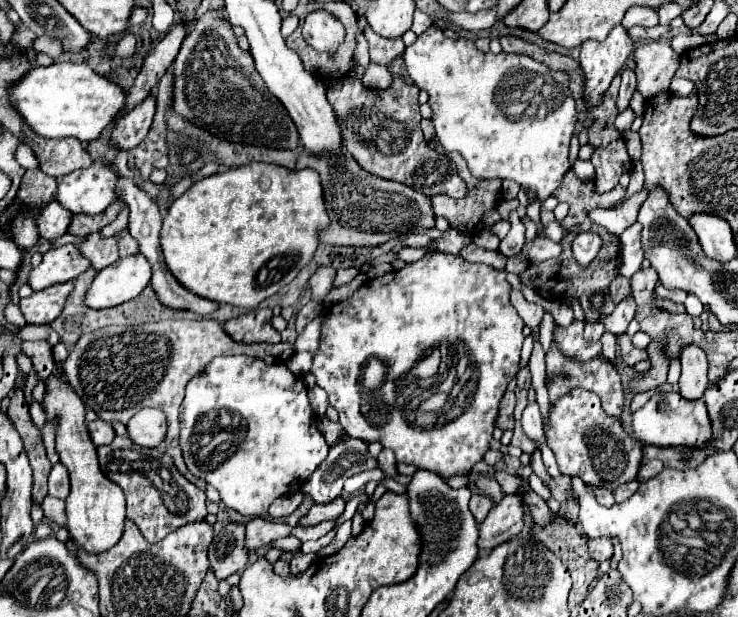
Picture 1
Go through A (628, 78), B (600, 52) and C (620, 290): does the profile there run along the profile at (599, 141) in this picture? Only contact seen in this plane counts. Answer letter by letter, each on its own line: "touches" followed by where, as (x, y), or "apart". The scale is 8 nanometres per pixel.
A: touches (618, 93)
B: touches (604, 92)
C: apart

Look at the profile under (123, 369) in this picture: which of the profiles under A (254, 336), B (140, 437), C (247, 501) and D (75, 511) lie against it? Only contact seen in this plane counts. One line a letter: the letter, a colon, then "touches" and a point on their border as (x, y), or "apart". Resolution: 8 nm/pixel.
A: touches (247, 342)
B: touches (163, 414)
C: touches (205, 369)
D: touches (77, 394)

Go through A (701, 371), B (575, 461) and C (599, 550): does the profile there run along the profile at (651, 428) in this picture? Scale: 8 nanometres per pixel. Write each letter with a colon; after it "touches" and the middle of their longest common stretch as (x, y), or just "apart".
A: touches (687, 399)
B: touches (634, 438)
C: apart

